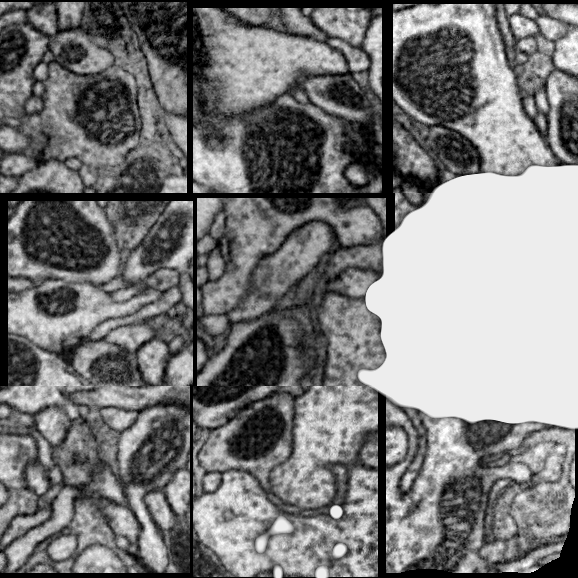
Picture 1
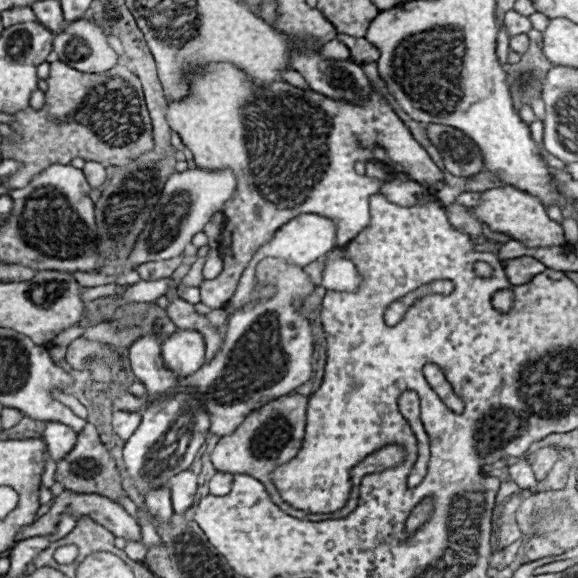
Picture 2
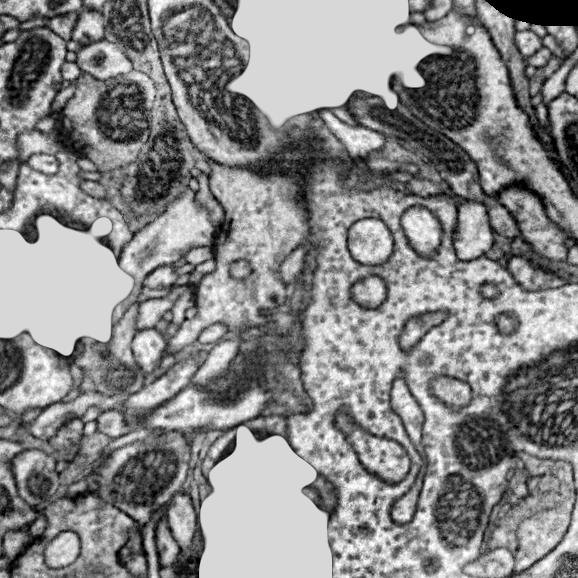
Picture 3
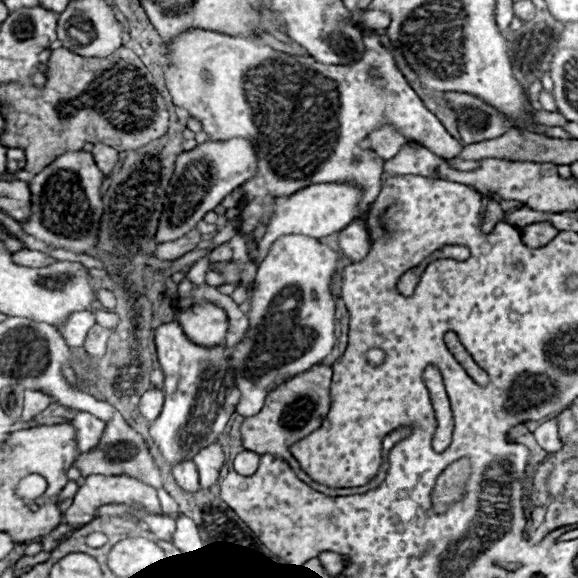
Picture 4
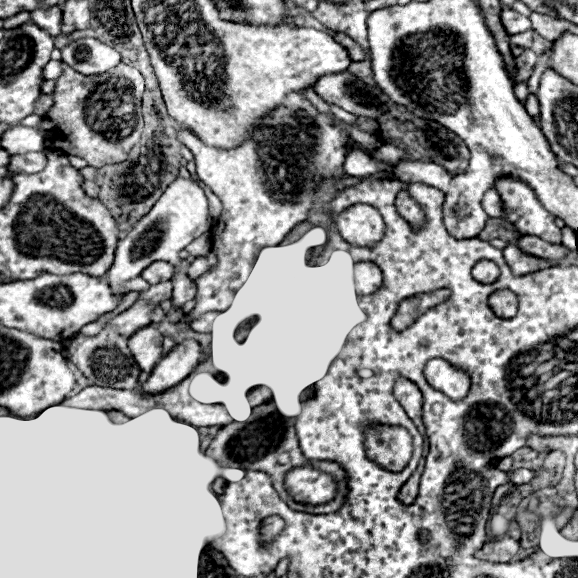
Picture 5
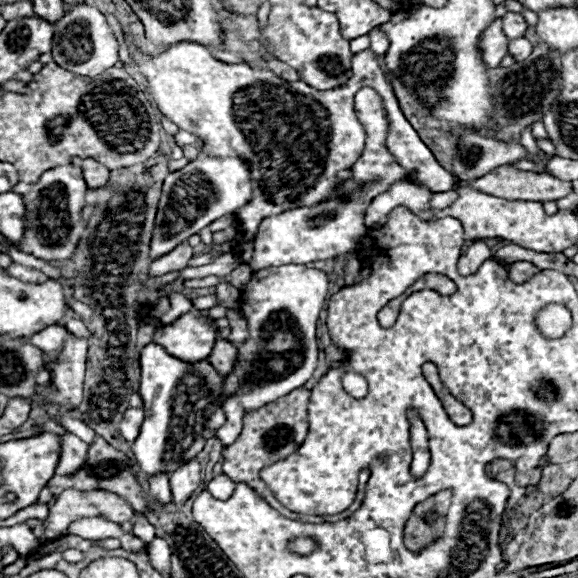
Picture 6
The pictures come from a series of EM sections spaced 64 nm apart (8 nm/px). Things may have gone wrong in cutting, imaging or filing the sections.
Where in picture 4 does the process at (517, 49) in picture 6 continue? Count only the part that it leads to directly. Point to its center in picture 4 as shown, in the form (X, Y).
(524, 9)

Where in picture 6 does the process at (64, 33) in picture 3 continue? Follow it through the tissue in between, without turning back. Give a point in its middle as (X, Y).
(49, 7)

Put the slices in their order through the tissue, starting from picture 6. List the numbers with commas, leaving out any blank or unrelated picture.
6, 4, 2, 1, 5, 3

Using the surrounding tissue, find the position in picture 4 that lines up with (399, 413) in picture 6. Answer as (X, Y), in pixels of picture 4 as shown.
(421, 382)

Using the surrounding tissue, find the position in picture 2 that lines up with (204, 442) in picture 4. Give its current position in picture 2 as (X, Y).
(180, 463)

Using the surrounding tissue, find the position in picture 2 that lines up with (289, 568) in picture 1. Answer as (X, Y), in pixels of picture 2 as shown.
(297, 570)

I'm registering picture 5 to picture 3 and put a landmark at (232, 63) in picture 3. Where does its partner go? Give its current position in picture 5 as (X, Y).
(219, 54)

